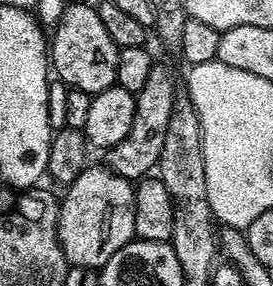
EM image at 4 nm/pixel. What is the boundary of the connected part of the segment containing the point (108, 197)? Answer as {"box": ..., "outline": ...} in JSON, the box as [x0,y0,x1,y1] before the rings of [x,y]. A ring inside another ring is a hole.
{"box":[58,167,134,270],"outline":[[[88,167],[65,190],[58,211],[58,242],[67,262],[83,269],[101,270],[134,236],[134,190],[126,178],[109,169]]]}

